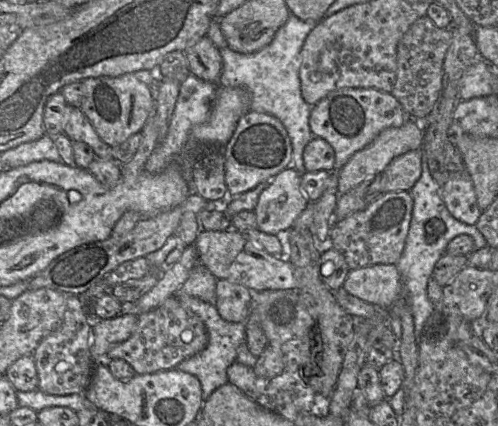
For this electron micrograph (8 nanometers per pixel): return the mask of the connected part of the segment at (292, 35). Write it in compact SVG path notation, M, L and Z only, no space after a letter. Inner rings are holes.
M291 13L272 42L263 49L251 54L242 54L229 47L219 49L223 67L218 84L244 89L249 94L249 111L270 114L282 122L292 144L292 166L300 174L306 172L303 152L313 138L310 129L312 106L305 102L301 94L301 52L306 38L318 23L315 20L301 20Z

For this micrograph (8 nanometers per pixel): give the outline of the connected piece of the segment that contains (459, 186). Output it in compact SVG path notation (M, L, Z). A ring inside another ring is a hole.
M467 171L464 174L450 174L450 178L440 189L440 195L455 219L468 225L477 223L482 211Z

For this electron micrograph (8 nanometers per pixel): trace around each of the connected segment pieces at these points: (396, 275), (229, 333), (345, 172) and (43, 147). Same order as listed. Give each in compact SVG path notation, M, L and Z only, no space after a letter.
M375 264L351 270L342 286L369 304L391 309L403 291L401 274L394 264Z
M177 292L175 296L183 307L189 309L197 315L205 324L208 331L208 344L201 352L184 359L175 368L195 375L202 388L203 403L212 392L221 385L228 382L227 369L237 360L237 348L246 341L245 322L229 322L224 320L215 304L205 302L204 300L184 293Z
M410 119L401 127L384 129L365 148L351 156L347 163L338 172L338 196L358 186L364 180L382 173L389 163L396 157L423 146L423 125L421 121Z
M48 134L38 140L20 144L1 153L1 158L9 168L24 166L41 160L62 162L62 158L54 143L54 137Z

